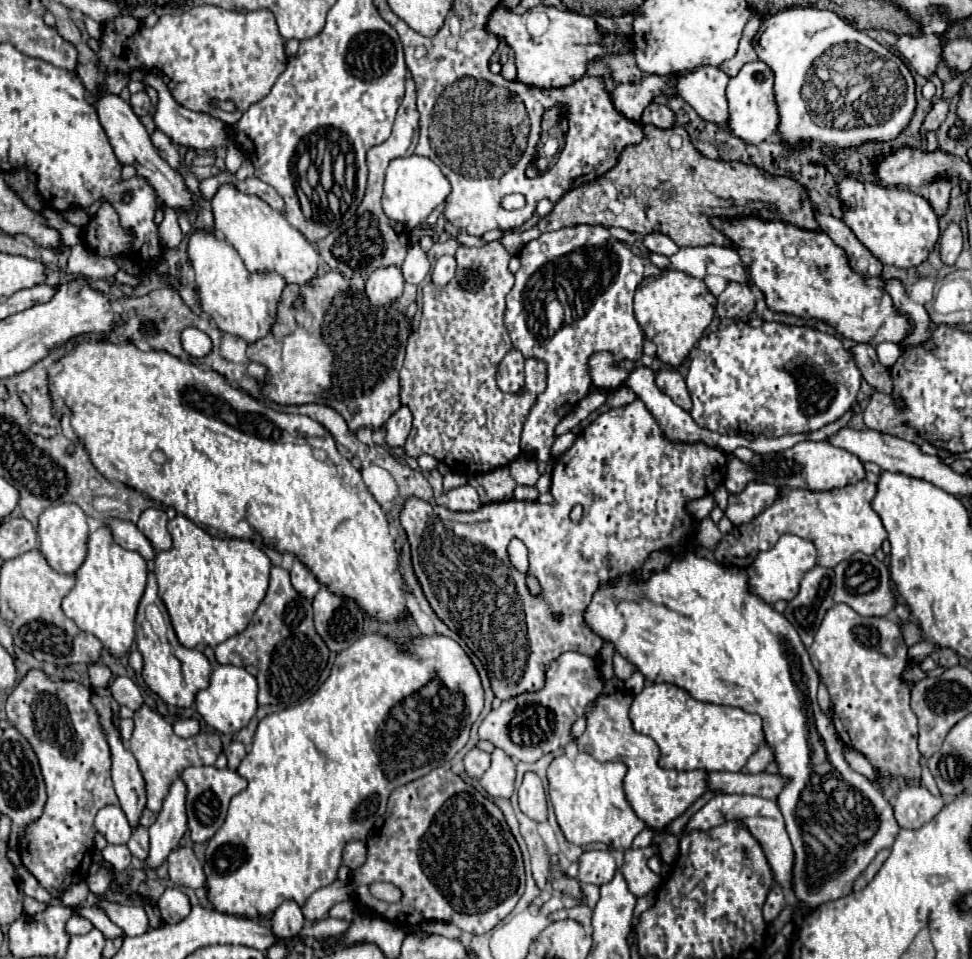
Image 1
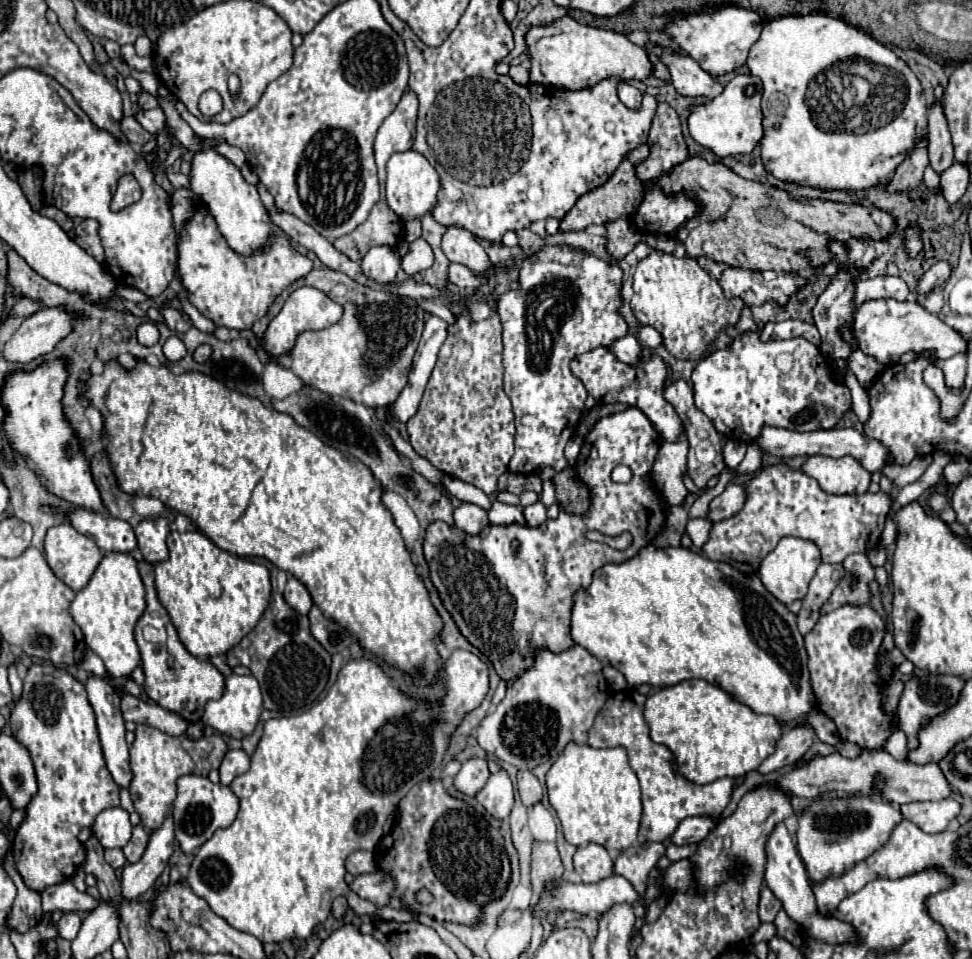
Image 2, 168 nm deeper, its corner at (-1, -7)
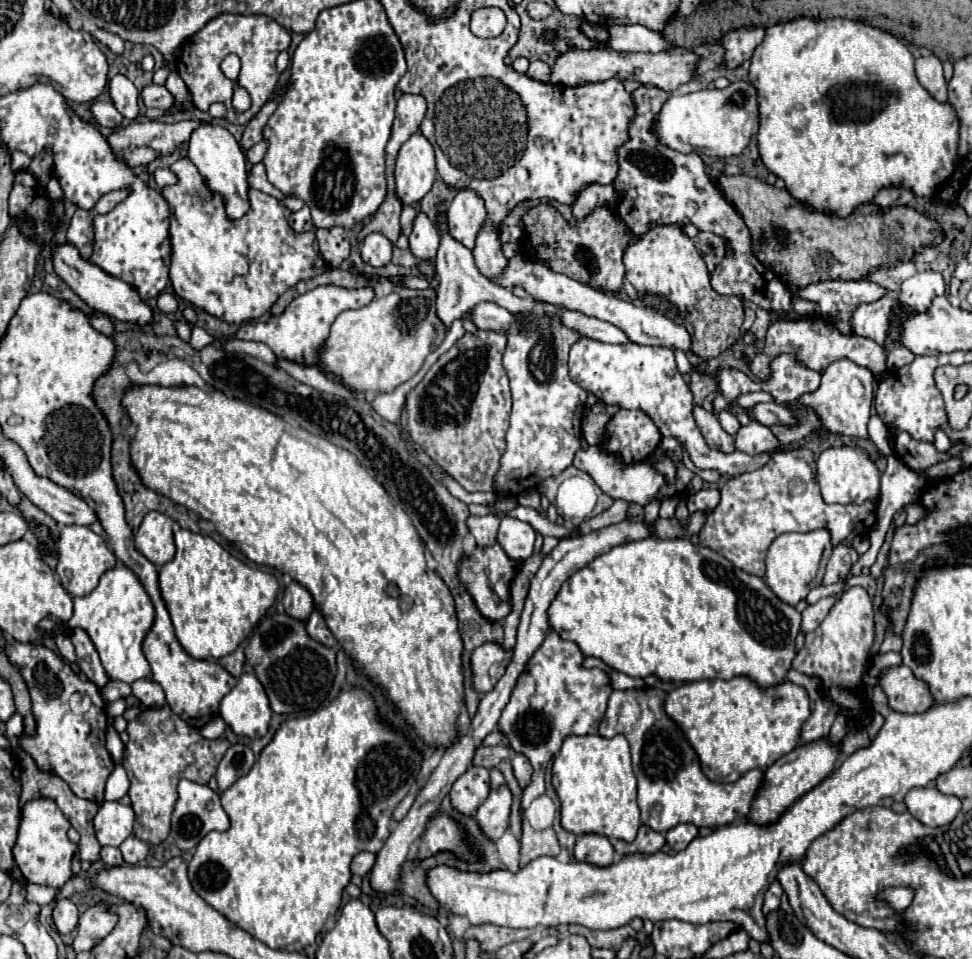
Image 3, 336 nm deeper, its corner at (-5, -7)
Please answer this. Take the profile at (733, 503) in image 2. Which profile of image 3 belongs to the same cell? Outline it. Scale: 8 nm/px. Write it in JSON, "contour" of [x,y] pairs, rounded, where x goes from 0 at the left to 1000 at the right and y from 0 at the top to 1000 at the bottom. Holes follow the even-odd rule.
{"contour":[[[721,510],[707,520],[707,531],[713,535],[715,531],[736,531],[740,525],[740,512],[738,510]]]}

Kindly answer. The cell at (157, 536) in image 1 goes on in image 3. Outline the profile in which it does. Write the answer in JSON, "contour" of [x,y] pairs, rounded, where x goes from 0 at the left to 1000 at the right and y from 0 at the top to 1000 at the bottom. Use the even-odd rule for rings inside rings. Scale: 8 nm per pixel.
{"contour":[[[153,533],[139,556],[141,575],[145,575],[159,591],[174,587],[180,579],[176,550],[178,550],[176,539],[162,533]]]}

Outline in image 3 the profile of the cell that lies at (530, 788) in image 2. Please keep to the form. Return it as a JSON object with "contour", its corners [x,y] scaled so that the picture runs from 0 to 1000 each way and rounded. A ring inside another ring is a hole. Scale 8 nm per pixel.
{"contour":[[[530,785],[530,789],[526,791],[526,798],[528,798],[528,804],[530,804],[530,810],[532,810],[534,819],[542,821],[542,814],[546,812],[546,806],[548,806],[548,800],[546,800],[544,791],[536,785]]]}

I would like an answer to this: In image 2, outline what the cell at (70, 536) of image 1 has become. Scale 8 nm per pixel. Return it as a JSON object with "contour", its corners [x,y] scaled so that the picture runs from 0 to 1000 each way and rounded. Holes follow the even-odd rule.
{"contour":[[[71,543],[52,550],[46,558],[46,583],[48,583],[48,587],[55,593],[55,597],[67,610],[71,610],[75,616],[81,616],[90,610],[90,606],[94,604],[94,600],[96,600],[98,591],[102,589],[104,581],[106,581],[106,577],[98,568],[98,564],[94,564],[92,560],[85,560]]]}

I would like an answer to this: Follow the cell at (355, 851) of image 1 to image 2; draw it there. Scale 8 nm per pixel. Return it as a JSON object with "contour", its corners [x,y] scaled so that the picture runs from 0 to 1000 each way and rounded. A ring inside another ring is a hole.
{"contour":[[[365,887],[357,894],[355,900],[357,908],[361,912],[376,912],[376,910],[384,910],[388,906],[386,902],[386,892],[382,887]]]}

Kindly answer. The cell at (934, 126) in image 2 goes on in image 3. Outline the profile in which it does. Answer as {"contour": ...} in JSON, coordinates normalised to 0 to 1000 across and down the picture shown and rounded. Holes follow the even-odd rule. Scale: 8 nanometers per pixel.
{"contour":[[[962,57],[943,59],[941,62],[941,74],[945,87],[964,103],[974,105],[974,84],[970,80],[970,68]]]}

